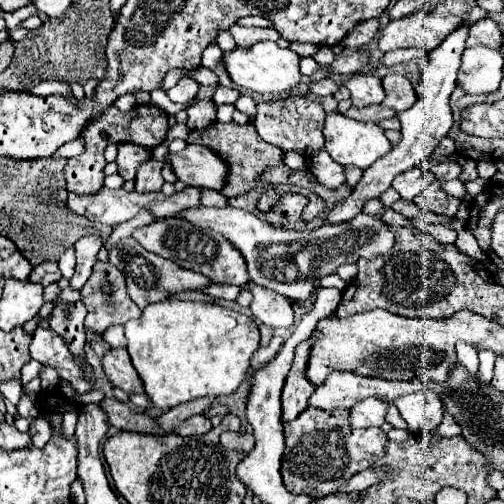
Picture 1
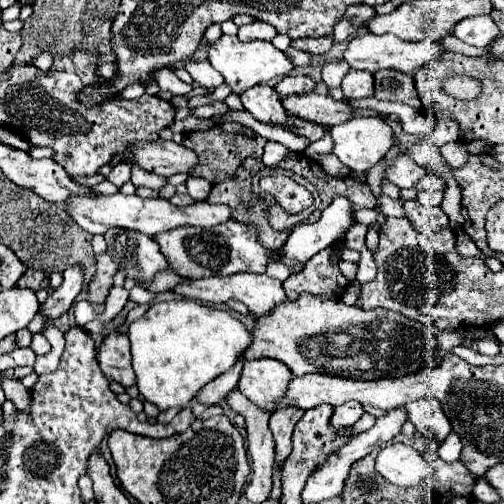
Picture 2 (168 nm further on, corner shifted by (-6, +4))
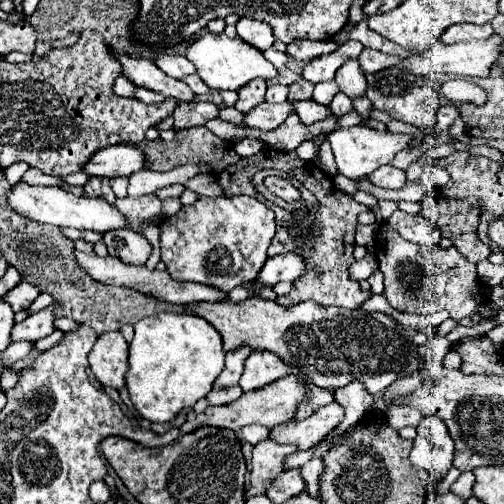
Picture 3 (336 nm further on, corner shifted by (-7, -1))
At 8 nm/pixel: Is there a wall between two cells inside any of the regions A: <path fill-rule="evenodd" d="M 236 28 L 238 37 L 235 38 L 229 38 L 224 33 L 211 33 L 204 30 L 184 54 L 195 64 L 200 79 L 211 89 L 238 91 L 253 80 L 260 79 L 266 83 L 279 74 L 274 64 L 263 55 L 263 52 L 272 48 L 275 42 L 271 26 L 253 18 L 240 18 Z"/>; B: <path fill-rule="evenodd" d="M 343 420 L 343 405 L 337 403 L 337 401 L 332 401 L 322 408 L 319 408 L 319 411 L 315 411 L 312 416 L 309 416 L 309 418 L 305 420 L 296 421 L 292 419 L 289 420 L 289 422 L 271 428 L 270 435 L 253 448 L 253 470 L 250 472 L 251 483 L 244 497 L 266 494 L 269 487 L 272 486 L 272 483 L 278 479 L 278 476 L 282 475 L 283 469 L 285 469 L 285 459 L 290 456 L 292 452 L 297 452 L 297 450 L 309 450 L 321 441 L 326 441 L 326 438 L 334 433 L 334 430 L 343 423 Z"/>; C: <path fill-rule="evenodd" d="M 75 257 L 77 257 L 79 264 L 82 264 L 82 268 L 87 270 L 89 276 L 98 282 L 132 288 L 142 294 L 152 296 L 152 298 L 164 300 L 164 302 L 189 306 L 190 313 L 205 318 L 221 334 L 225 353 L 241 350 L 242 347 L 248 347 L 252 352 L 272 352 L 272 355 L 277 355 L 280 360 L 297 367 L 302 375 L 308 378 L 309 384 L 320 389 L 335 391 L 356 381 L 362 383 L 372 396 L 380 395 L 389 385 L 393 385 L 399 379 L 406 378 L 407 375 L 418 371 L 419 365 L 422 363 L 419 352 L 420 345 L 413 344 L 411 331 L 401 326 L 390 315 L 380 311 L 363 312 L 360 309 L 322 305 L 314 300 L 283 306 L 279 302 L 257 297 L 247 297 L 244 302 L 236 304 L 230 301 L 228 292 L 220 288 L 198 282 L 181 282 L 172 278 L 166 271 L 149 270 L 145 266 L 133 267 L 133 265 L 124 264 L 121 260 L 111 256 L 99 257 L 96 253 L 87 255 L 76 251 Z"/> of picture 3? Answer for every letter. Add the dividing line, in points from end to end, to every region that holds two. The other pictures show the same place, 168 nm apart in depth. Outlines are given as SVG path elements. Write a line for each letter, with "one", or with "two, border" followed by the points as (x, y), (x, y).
A: two, border (237, 37), (256, 47), (262, 53)
B: two, border (269, 435), (279, 442), (293, 443), (299, 449)
C: two, border (228, 299), (222, 301), (199, 301), (188, 305)

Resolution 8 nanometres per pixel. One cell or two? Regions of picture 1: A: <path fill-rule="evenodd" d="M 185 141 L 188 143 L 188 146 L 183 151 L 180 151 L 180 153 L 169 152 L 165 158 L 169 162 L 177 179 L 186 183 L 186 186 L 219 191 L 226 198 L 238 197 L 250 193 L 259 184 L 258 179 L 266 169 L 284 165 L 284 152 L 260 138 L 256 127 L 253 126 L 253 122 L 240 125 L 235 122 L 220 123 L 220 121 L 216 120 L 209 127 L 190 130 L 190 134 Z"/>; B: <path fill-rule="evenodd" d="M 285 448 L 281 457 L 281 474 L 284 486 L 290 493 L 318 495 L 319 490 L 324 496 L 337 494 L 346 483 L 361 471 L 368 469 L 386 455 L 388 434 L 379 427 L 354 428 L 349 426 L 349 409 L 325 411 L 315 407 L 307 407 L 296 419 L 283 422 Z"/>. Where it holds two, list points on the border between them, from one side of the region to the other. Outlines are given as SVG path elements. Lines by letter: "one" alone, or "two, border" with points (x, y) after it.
A: two, border (188, 144), (197, 143), (208, 146), (227, 164), (227, 181), (221, 192)
B: one

